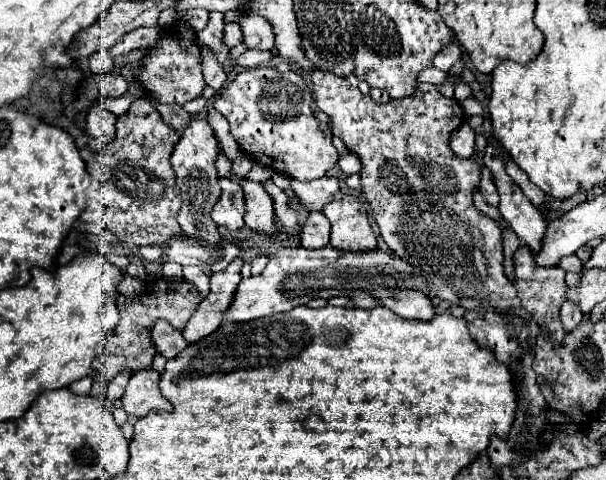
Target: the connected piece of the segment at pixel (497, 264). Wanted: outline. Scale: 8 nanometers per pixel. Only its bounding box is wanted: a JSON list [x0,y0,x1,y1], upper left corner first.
[311,70,521,310]

